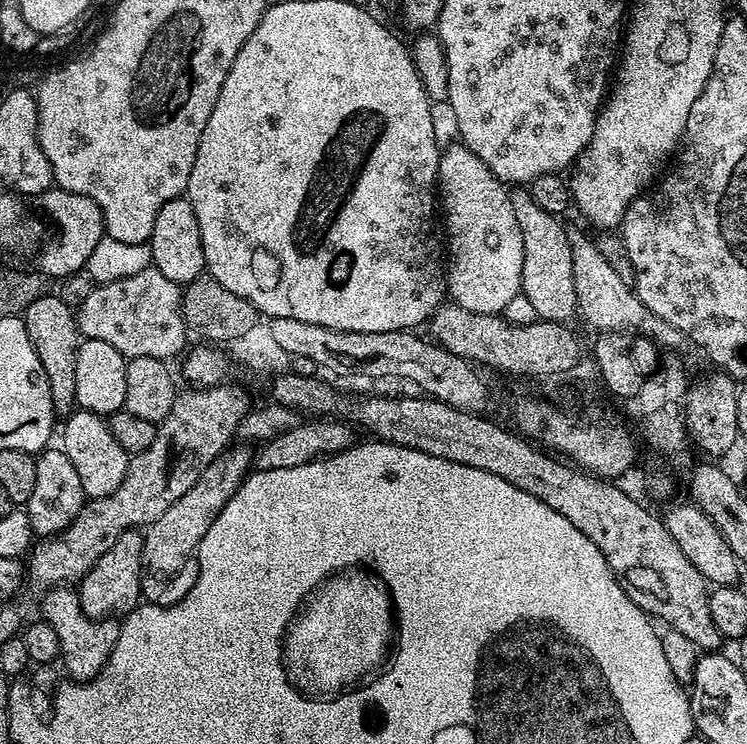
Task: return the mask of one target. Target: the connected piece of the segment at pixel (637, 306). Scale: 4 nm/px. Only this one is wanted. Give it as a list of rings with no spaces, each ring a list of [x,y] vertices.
[[[595,243],[585,244],[584,251],[575,253],[574,286],[577,307],[580,315],[598,332],[618,332],[621,334],[640,334],[650,338],[660,346],[672,348],[682,342],[682,337],[676,327],[659,318],[652,310],[637,298],[635,289],[615,273],[614,268],[606,262],[602,254],[597,251]]]

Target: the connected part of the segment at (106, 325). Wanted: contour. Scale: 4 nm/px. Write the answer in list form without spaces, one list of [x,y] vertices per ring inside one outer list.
[[[143,268],[141,272],[129,272],[119,278],[112,278],[109,284],[88,292],[75,309],[76,325],[80,327],[81,337],[90,340],[110,342],[126,358],[169,358],[184,344],[186,325],[182,315],[181,285],[170,282],[156,268]]]

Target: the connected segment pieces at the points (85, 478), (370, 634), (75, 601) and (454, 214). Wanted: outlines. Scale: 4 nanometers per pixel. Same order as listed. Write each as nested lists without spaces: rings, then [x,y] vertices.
[[[76,410],[67,417],[64,424],[64,453],[74,462],[74,470],[78,470],[78,479],[82,481],[85,497],[97,500],[103,496],[112,496],[122,486],[122,478],[126,478],[130,454],[118,446],[114,434],[110,434],[105,417]]]
[[[345,570],[329,576],[304,601],[289,624],[287,632],[284,633],[284,666],[288,670],[288,679],[301,692],[313,698],[324,698],[329,694],[339,694],[349,686],[363,681],[367,672],[375,673],[385,663],[384,655],[387,652],[389,655],[393,640],[394,609],[387,587],[371,571]]]
[[[72,586],[51,588],[49,592],[44,593],[42,603],[43,623],[54,626],[54,631],[58,633],[60,660],[65,670],[72,675],[69,677],[76,682],[95,678],[102,670],[102,666],[106,666],[106,662],[112,657],[112,651],[118,642],[120,624],[112,618],[95,620],[85,616],[80,605],[80,593]]]
[[[463,144],[450,145],[441,153],[437,189],[445,214],[444,226],[452,235],[461,236],[460,248],[464,252],[459,264],[447,267],[447,293],[459,308],[497,315],[521,293],[524,243],[514,205],[508,198],[509,189]]]

